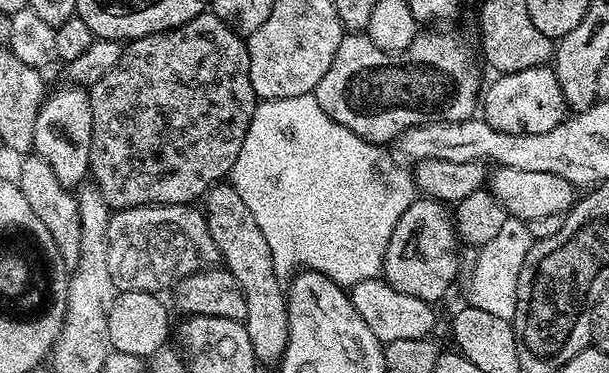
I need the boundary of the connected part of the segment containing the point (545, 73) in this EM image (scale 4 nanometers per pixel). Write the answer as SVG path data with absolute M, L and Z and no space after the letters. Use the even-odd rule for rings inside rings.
M541 65L528 71L503 73L493 79L495 81L487 89L485 86L484 96L480 101L480 113L496 131L508 131L508 135L540 135L544 131L552 131L552 127L556 127L567 116L568 106L562 98L553 68Z

